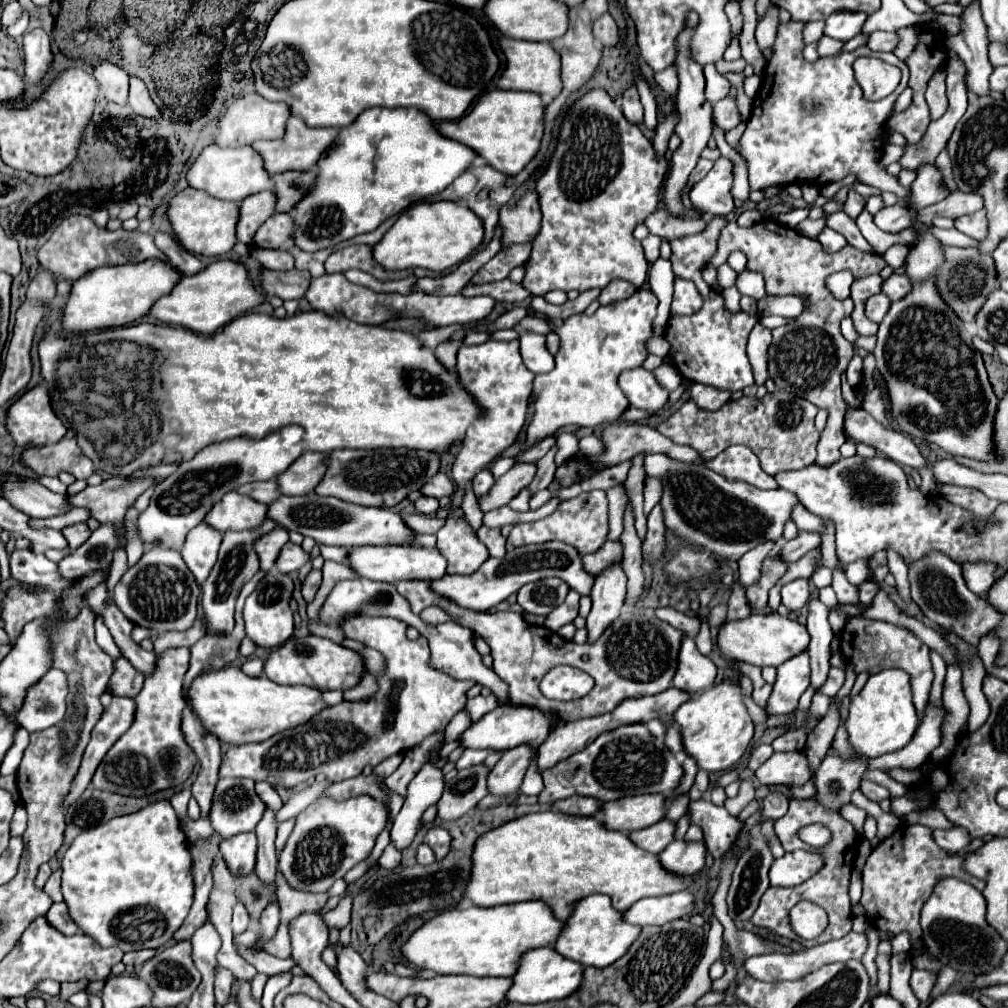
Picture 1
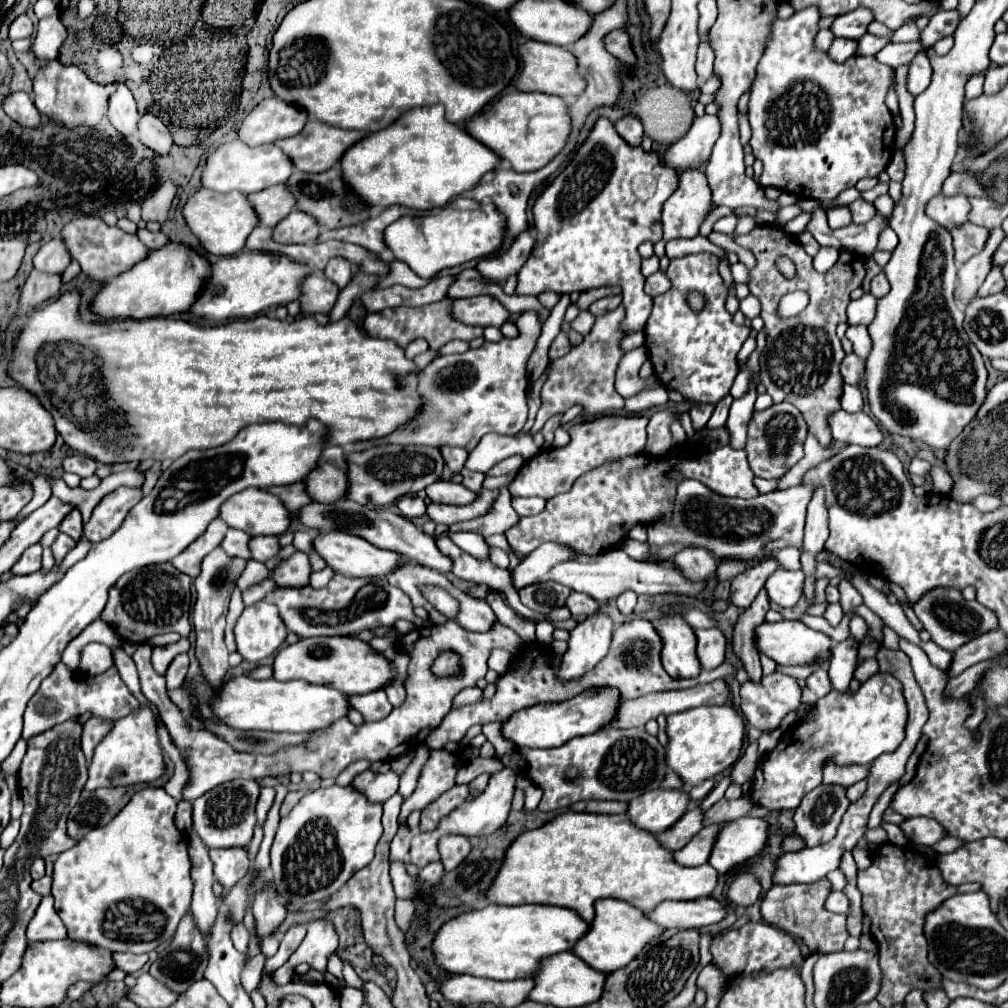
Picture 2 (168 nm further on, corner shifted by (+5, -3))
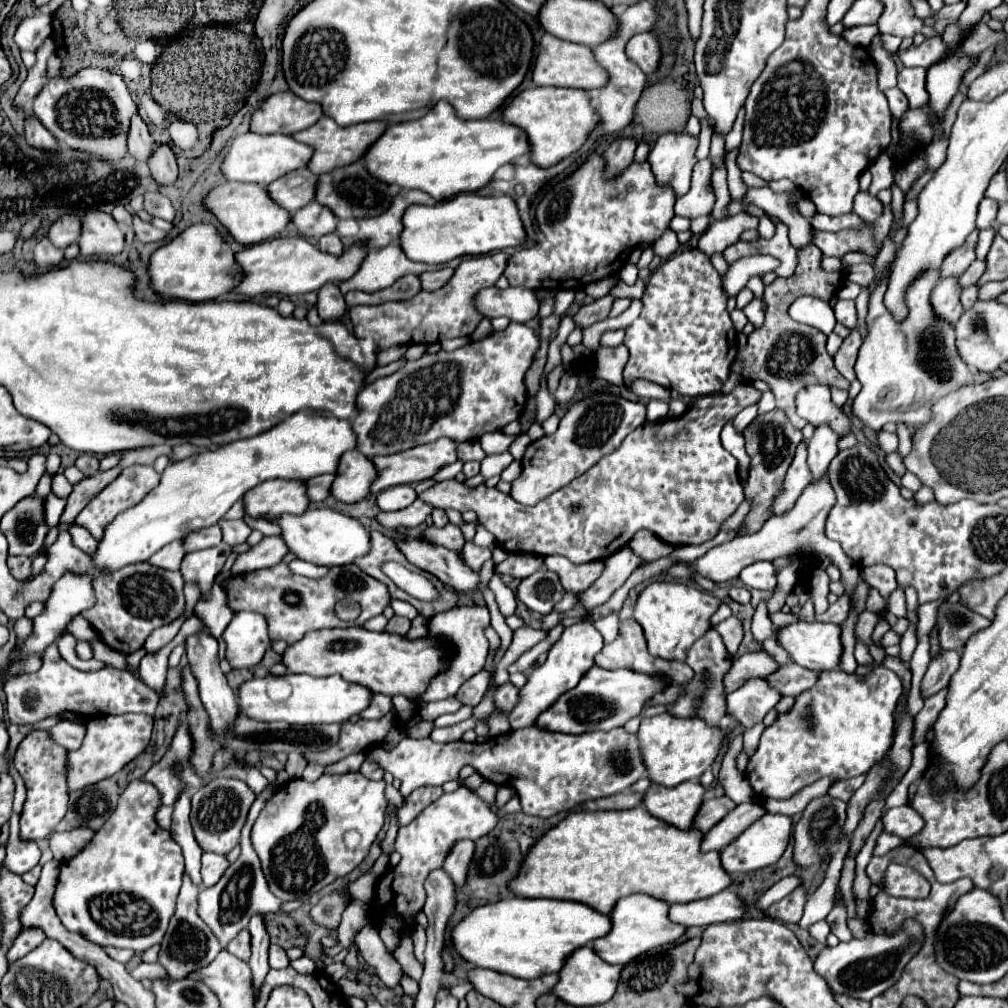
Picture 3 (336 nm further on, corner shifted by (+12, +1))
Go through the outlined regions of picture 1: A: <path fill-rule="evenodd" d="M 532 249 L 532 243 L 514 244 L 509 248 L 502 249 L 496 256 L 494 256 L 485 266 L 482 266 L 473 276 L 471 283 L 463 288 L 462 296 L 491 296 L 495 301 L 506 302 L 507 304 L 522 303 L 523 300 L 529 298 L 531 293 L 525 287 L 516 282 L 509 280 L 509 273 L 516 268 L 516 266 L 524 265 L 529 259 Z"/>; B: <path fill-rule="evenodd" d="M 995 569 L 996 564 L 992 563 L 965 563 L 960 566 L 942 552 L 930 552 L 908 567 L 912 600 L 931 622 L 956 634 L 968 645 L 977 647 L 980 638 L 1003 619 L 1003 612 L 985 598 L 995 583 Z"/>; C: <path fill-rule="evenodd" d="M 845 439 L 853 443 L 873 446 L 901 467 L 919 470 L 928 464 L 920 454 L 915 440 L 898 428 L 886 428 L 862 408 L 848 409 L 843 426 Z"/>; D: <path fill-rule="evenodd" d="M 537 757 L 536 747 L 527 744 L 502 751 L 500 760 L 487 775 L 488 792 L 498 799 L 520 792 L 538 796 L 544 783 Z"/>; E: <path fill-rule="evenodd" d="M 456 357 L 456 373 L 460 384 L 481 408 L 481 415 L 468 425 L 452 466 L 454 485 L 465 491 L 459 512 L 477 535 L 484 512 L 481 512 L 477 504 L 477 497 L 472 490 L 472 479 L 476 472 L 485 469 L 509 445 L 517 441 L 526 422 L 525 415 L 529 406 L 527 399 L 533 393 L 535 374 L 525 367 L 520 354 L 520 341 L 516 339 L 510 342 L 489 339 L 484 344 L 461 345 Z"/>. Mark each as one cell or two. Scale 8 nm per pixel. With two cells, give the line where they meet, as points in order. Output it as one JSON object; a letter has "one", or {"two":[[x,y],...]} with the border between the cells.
{"A":{"two":[[508,277],[485,283],[471,283]]},"B":{"two":[[961,566],[962,577],[966,585],[973,592],[984,598]]},"C":"one","D":{"two":[[535,752],[524,773],[520,791]]},"E":"one"}

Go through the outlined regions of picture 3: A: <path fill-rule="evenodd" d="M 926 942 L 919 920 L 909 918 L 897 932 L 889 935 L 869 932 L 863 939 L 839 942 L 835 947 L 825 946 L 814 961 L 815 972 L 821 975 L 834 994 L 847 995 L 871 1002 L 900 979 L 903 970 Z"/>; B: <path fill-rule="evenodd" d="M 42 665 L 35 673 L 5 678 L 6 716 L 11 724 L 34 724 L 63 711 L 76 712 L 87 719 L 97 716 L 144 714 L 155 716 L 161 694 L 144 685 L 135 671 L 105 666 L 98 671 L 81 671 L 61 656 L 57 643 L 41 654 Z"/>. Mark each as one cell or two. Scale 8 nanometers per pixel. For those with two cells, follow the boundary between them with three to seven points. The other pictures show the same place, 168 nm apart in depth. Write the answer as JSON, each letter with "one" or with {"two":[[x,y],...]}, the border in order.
{"A":"one","B":"one"}

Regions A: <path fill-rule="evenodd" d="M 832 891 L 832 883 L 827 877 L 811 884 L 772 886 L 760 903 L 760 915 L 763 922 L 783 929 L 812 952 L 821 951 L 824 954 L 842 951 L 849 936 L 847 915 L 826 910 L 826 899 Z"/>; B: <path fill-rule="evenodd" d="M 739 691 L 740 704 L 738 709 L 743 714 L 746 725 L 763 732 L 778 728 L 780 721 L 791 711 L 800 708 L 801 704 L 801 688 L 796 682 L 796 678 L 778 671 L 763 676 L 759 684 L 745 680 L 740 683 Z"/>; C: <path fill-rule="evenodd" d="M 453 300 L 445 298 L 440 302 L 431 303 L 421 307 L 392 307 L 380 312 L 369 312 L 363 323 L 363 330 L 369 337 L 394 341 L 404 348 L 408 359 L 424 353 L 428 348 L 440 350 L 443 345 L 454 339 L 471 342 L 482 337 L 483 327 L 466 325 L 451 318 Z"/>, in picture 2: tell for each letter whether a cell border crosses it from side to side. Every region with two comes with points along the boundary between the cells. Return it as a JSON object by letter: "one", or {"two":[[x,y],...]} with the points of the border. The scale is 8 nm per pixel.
{"A":"one","B":"one","C":{"two":[[429,347],[426,341],[419,337],[412,340],[404,348]]}}

